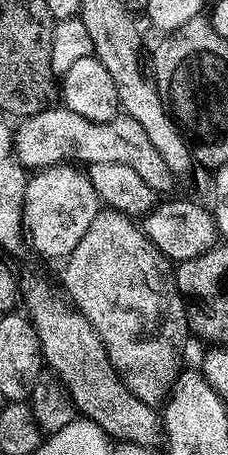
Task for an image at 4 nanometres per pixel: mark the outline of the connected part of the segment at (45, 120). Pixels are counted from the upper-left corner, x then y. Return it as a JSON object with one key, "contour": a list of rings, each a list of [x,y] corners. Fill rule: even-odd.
{"contour":[[[51,105],[45,111],[23,118],[19,123],[22,124],[19,127],[17,124],[16,127],[16,147],[24,156],[27,168],[57,167],[67,161],[74,161],[70,159],[79,159],[83,165],[100,161],[116,161],[124,165],[132,165],[132,169],[136,169],[136,173],[140,173],[140,177],[144,177],[144,181],[148,181],[148,185],[156,193],[170,191],[174,187],[176,172],[170,167],[168,161],[164,161],[164,157],[160,155],[156,145],[152,145],[152,141],[148,141],[148,133],[144,133],[144,125],[132,121],[130,116],[125,113],[119,114],[118,118],[108,123],[93,123],[88,121],[88,117],[80,117],[80,113],[72,113],[64,105]]]}

